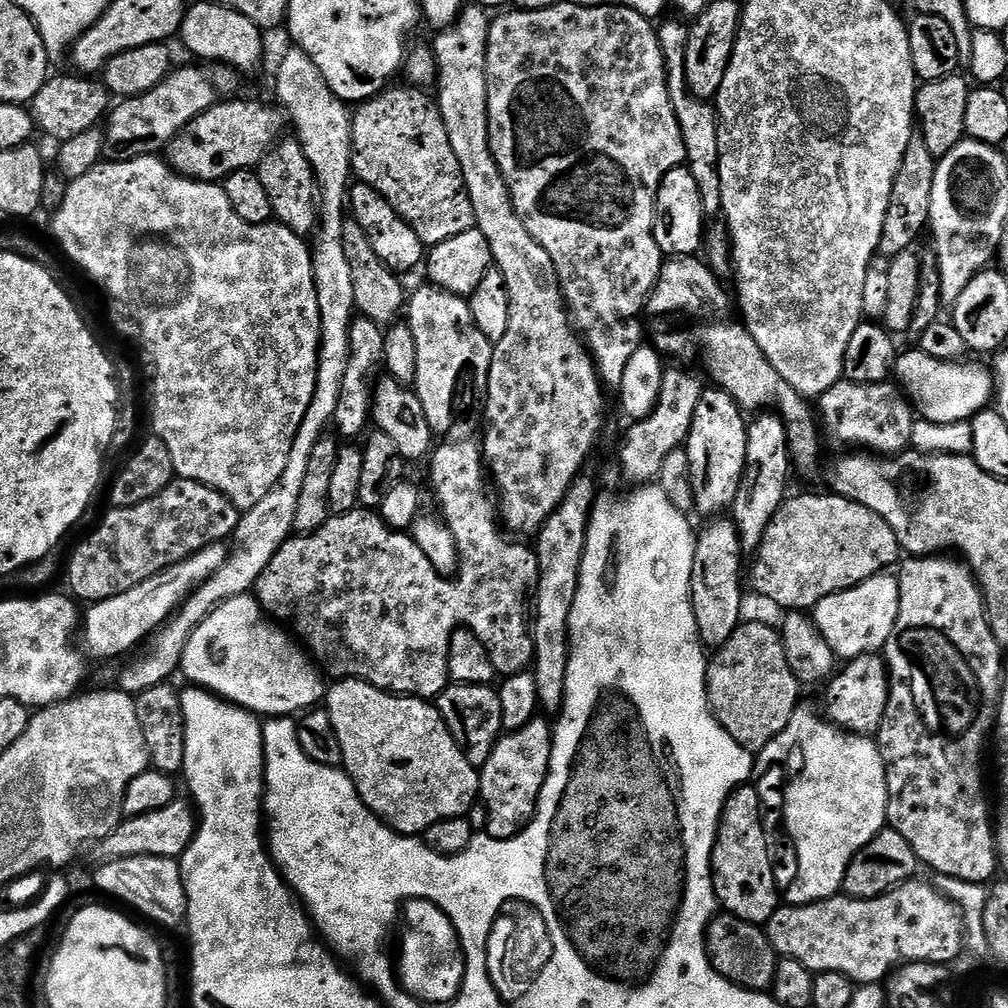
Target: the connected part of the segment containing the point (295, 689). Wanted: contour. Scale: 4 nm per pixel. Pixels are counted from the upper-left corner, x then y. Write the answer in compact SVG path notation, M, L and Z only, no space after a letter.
M252 594L231 596L200 625L198 636L204 639L204 644L212 655L212 665L204 672L204 680L209 684L205 685L218 696L264 718L291 717L296 712L307 713L315 709L319 705L316 703L326 696L324 676L316 669L317 661L303 647L300 649L296 645L297 637L291 631L288 633L286 629L279 628L264 613L265 605L254 597Z

